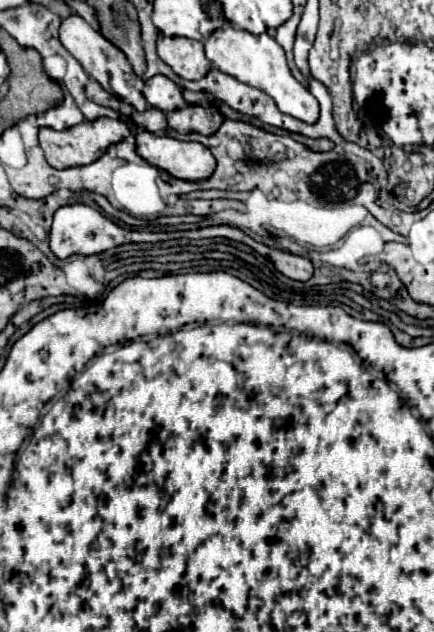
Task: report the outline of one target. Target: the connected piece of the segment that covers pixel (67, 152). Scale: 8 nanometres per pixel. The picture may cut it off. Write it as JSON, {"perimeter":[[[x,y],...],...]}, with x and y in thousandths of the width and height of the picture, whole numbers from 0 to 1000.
{"perimeter":[[[230,185],[217,191],[194,191],[180,195],[161,204],[147,207],[129,207],[129,204],[111,204],[97,201],[92,204],[92,233],[106,245],[106,255],[124,264],[124,267],[157,267],[157,264],[175,264],[175,261],[203,261],[217,258],[235,242],[244,242],[244,236],[272,223],[281,223],[286,217],[300,214],[295,198],[276,188],[253,188],[253,185]]]}

